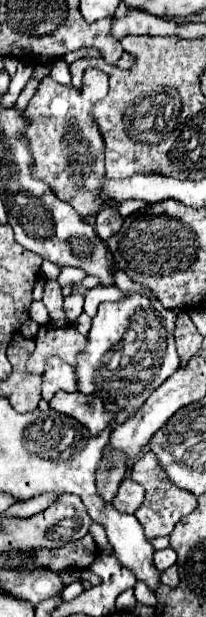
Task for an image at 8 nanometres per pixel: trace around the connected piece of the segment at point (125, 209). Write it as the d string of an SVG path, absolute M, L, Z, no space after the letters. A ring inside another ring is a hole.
M129 199L129 201L121 201L119 205L117 205L117 211L121 213L121 217L127 217L127 215L131 215L133 211L137 211L137 209L143 209L147 203L143 203L143 201L135 201L135 199Z

